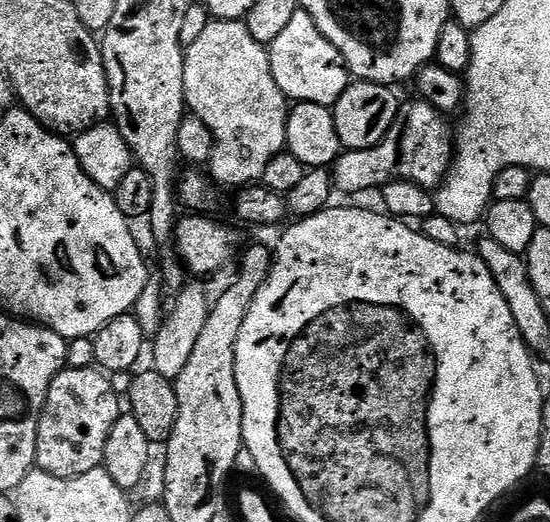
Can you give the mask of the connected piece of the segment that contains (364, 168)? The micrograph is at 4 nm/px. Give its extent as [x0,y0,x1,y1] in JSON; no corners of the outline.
[331,97,455,195]

